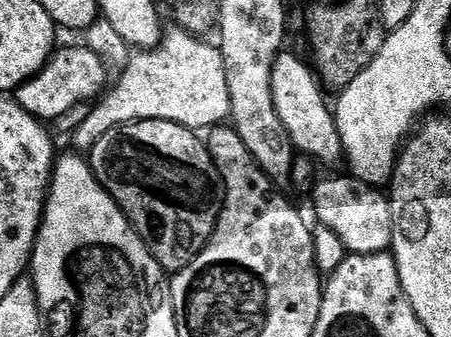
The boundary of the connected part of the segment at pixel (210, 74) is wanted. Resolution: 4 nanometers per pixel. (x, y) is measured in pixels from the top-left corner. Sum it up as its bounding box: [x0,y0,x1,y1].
[70,28,230,152]

